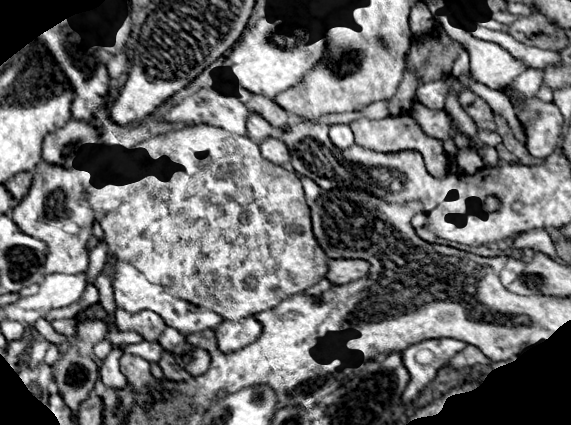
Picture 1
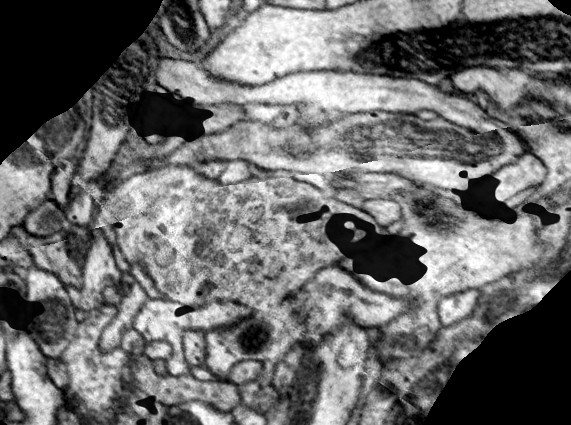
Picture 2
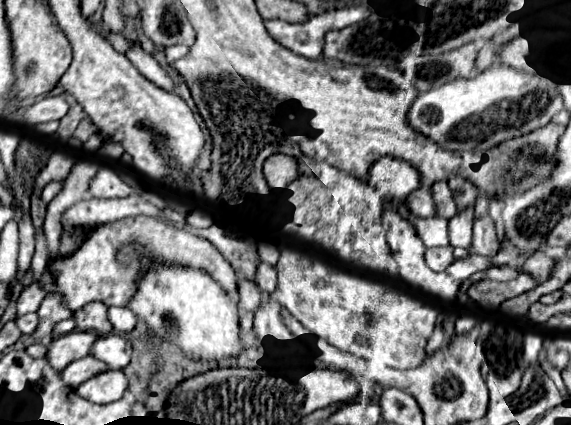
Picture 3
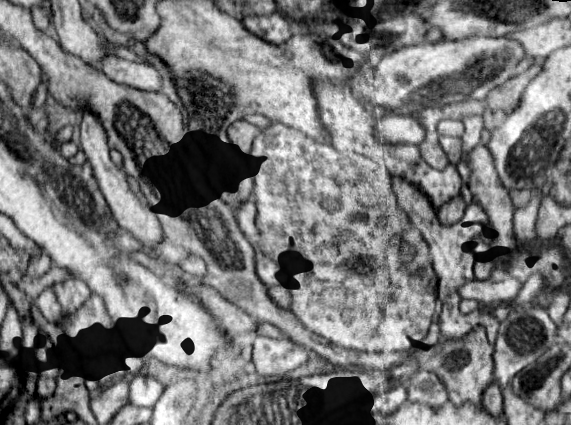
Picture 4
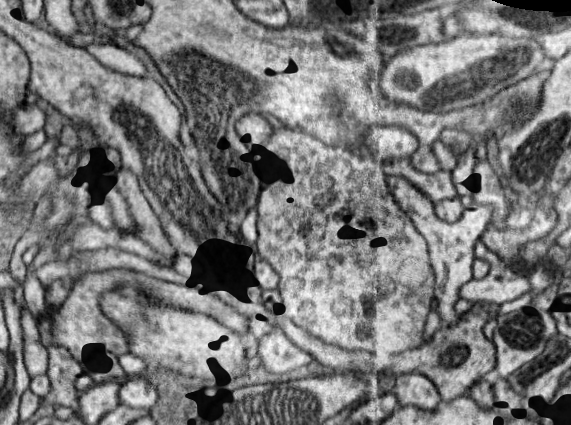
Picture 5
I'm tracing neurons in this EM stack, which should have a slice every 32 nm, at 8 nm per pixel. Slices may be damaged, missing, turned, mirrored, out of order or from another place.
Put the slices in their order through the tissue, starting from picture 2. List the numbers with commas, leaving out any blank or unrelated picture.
2, 4, 5, 3, 1

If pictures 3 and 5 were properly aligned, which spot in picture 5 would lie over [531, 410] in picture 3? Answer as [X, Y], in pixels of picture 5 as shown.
[560, 367]

